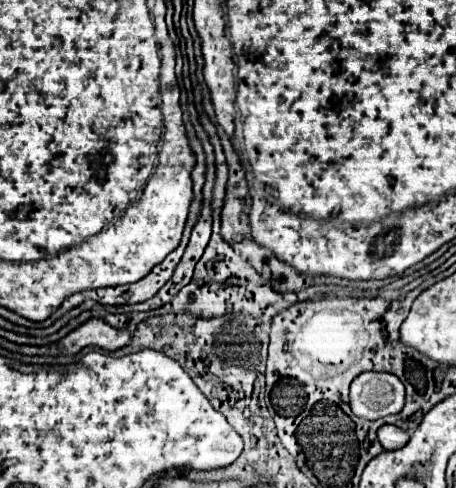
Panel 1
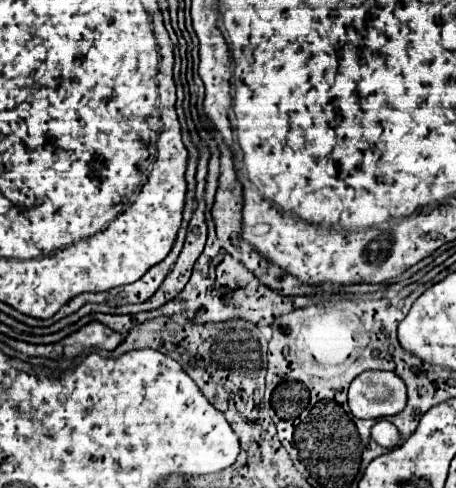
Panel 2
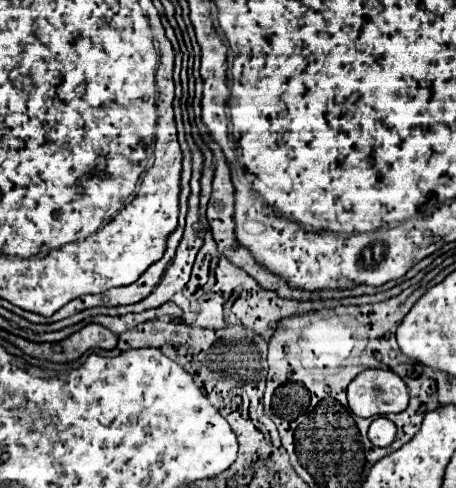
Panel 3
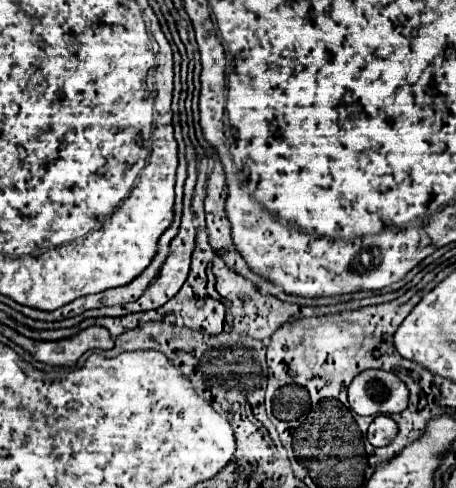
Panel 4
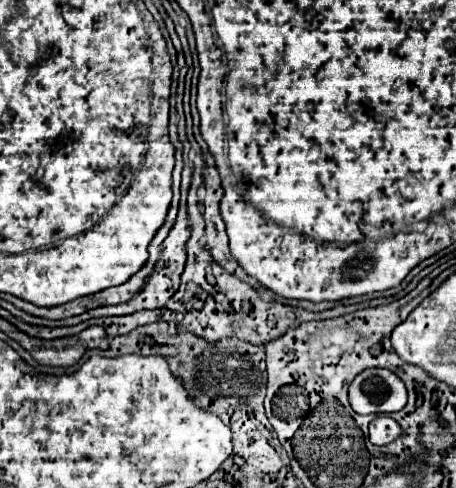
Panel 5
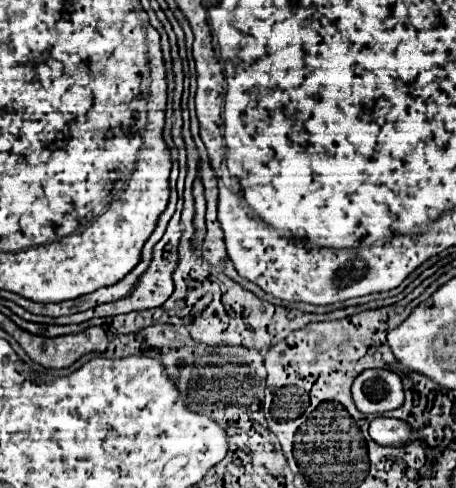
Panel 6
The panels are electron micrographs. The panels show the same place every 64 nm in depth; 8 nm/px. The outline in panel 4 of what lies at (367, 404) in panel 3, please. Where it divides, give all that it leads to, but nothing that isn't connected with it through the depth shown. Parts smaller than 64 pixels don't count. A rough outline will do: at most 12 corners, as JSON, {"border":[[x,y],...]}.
{"border":[[364,370],[348,386],[360,416],[408,406],[408,388],[392,372]]}

